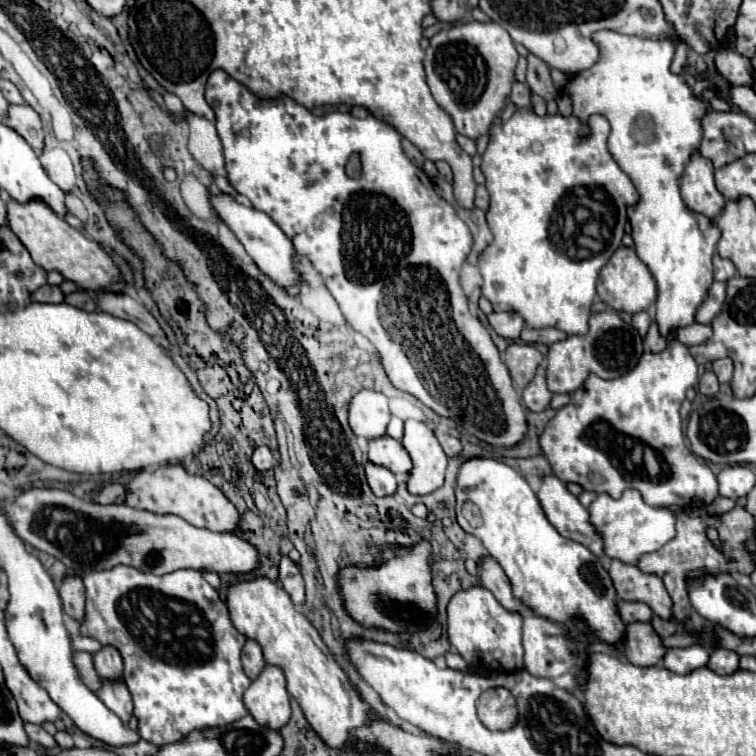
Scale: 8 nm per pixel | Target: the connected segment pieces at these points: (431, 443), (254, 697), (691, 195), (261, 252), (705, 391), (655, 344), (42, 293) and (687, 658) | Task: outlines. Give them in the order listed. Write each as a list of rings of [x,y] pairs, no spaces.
[[[407,419],[401,445],[413,461],[413,469],[407,477],[409,493],[423,497],[437,491],[445,479],[447,455],[443,453],[433,431],[421,421]]]
[[[267,665],[263,673],[251,681],[249,689],[243,695],[243,703],[249,715],[253,715],[261,727],[279,731],[291,717],[283,671],[279,667]]]
[[[695,153],[687,163],[681,179],[683,201],[693,211],[703,213],[707,217],[717,217],[727,205],[727,199],[715,187],[713,175],[715,175],[715,169],[711,161]]]
[[[209,193],[209,201],[211,201],[211,207],[213,211],[219,215],[219,219],[235,233],[235,237],[241,241],[241,245],[245,247],[245,251],[253,257],[253,261],[257,263],[257,267],[269,275],[275,283],[279,283],[281,287],[285,287],[291,295],[297,293],[297,289],[293,287],[299,273],[295,269],[295,263],[293,263],[293,255],[295,255],[295,249],[291,245],[291,241],[285,237],[285,233],[273,223],[273,219],[253,207],[247,207],[247,205],[241,205],[237,203],[231,195],[227,193]]]
[[[707,369],[705,373],[703,373],[703,377],[699,379],[699,387],[697,387],[697,391],[701,393],[701,395],[705,395],[705,397],[713,397],[715,393],[719,393],[719,383],[717,383],[717,377]]]
[[[654,319],[652,320],[648,333],[644,339],[644,345],[646,350],[653,353],[659,353],[667,347],[667,342],[665,342],[664,337],[660,335]]]
[[[43,285],[41,289],[37,289],[31,295],[31,301],[35,301],[35,303],[61,303],[63,301],[63,293],[61,293],[59,287]]]
[[[691,645],[687,649],[669,649],[663,657],[663,667],[675,673],[689,673],[693,669],[705,667],[709,661],[709,649],[703,645]]]

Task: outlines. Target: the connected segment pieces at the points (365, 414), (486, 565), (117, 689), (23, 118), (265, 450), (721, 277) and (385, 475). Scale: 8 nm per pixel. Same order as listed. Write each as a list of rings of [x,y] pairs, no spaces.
[[[363,389],[353,395],[349,403],[349,425],[357,437],[383,437],[389,423],[389,415],[391,413],[387,407],[387,397],[377,391]]]
[[[489,555],[481,557],[477,565],[479,565],[479,571],[481,571],[483,587],[487,587],[507,611],[519,613],[519,615],[531,611],[521,599],[515,599],[515,595],[511,591],[511,581],[507,579],[505,571],[501,569],[501,565],[493,557],[489,557]]]
[[[103,679],[103,687],[97,691],[97,697],[123,721],[123,725],[129,723],[129,719],[133,715],[133,703],[131,703],[127,685],[123,681],[109,683]]]
[[[9,105],[7,115],[3,117],[3,123],[11,129],[15,129],[31,147],[35,153],[41,153],[43,147],[43,129],[39,115],[27,105]]]
[[[257,447],[253,451],[251,461],[253,461],[253,465],[255,465],[257,471],[267,471],[267,469],[275,467],[275,459],[273,459],[273,453],[269,451],[269,447]]]
[[[717,253],[713,255],[713,267],[715,267],[715,281],[729,281],[731,277],[737,275],[735,265],[729,259],[719,257]]]
[[[367,463],[367,465],[365,465],[365,475],[367,475],[367,481],[369,481],[371,491],[373,491],[377,497],[393,495],[393,493],[397,491],[397,479],[395,479],[395,475],[393,475],[387,467]]]

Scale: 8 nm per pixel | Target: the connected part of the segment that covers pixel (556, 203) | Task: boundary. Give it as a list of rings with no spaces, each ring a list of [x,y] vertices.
[[[519,109],[513,113],[513,117],[505,123],[493,125],[489,135],[491,141],[487,145],[487,151],[483,153],[483,161],[481,161],[481,171],[485,173],[485,187],[489,191],[489,209],[487,209],[487,223],[493,231],[493,243],[483,251],[483,255],[479,255],[479,271],[483,275],[483,297],[489,299],[489,303],[493,305],[493,311],[515,311],[523,317],[527,327],[559,327],[561,331],[565,331],[567,335],[585,335],[587,333],[587,319],[591,315],[591,303],[595,297],[595,281],[597,275],[601,271],[601,267],[607,263],[607,259],[611,259],[611,255],[617,251],[617,247],[621,245],[623,239],[623,229],[627,223],[627,213],[625,207],[637,203],[637,191],[633,187],[633,183],[629,181],[629,175],[621,171],[621,167],[615,163],[615,159],[611,157],[611,153],[607,151],[607,137],[609,137],[609,121],[601,115],[593,115],[589,117],[589,127],[591,127],[591,135],[589,137],[581,137],[579,135],[579,121],[577,117],[561,117],[561,115],[545,115],[545,117],[537,117],[533,111],[527,109]]]

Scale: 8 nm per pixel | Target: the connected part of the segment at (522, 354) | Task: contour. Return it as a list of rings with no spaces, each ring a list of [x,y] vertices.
[[[511,343],[503,355],[503,361],[511,373],[515,389],[523,391],[523,387],[533,379],[535,369],[543,361],[543,355],[533,345]]]

